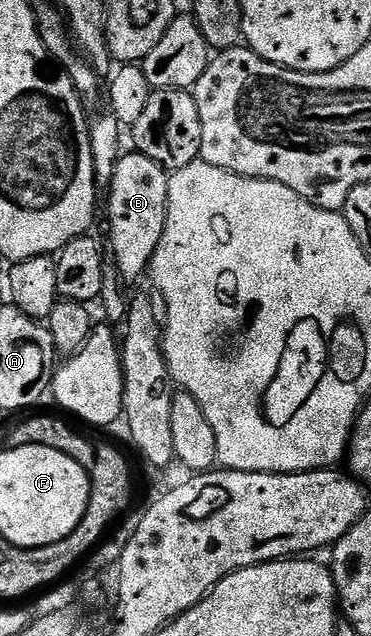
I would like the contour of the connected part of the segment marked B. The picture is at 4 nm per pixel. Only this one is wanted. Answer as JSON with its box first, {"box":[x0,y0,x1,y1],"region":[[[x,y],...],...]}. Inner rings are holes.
{"box":[107,150,170,281],"region":[[[129,150],[118,160],[113,178],[107,185],[109,192],[109,248],[117,263],[116,275],[122,281],[137,280],[149,271],[159,238],[163,238],[165,215],[169,205],[170,173],[160,168],[141,152]]]}

